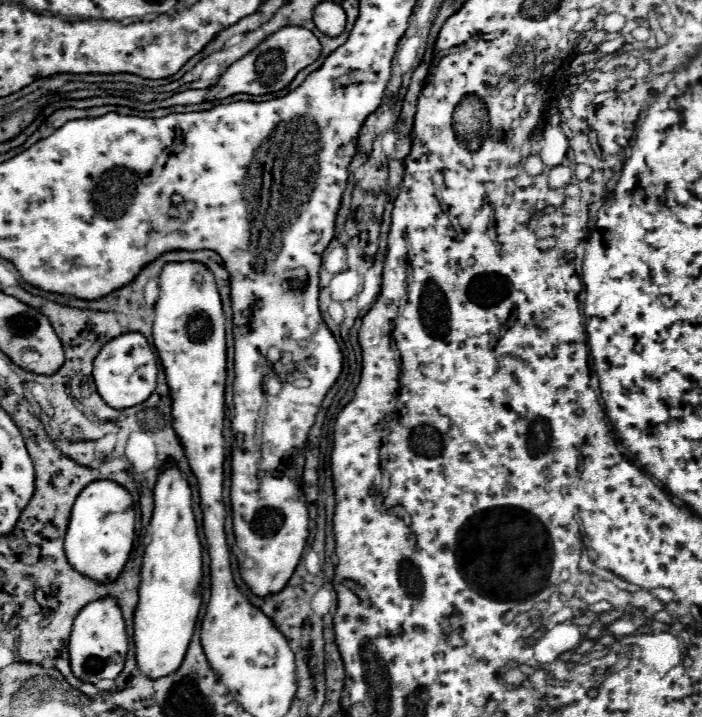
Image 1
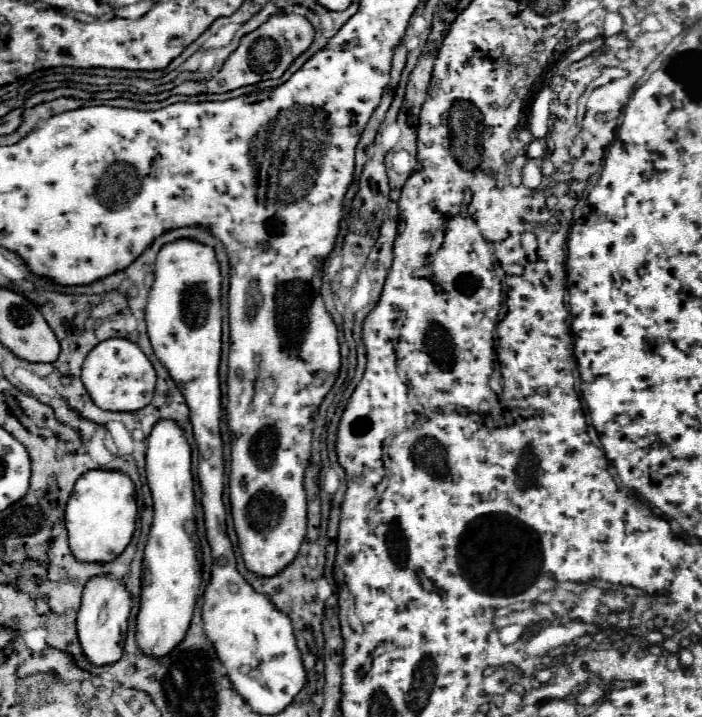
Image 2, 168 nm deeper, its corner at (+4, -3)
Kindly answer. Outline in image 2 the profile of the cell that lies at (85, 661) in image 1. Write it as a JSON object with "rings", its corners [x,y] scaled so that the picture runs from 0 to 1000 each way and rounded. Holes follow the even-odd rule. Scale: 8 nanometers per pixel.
{"rings":[[[145,802],[145,805],[131,805],[123,813],[120,830],[117,830],[117,844],[114,844],[114,852],[108,861],[108,880],[111,880],[111,894],[117,902],[117,911],[134,930],[160,927],[171,919],[171,914],[177,908],[182,858],[185,858],[185,827],[179,824],[179,819],[171,810]]]}

